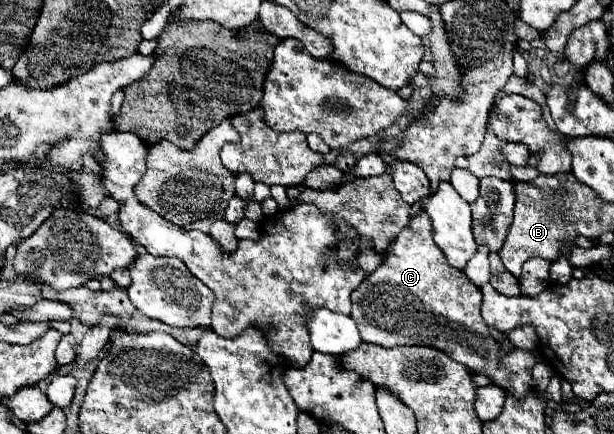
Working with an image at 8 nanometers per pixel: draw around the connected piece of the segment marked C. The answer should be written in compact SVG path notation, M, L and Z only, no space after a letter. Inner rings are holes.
M419 211L397 235L385 261L361 281L351 295L353 311L365 343L383 347L427 345L447 353L451 359L475 373L487 375L495 385L523 399L531 391L531 369L537 363L533 351L503 351L481 317L481 291L467 275L451 267L433 241L431 217Z

